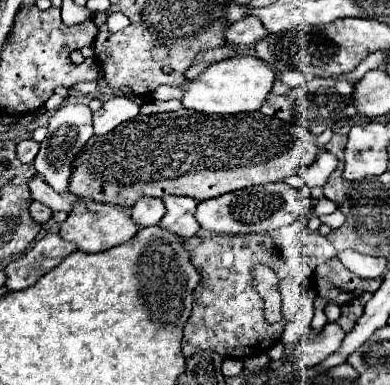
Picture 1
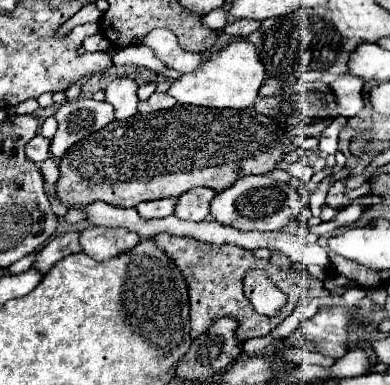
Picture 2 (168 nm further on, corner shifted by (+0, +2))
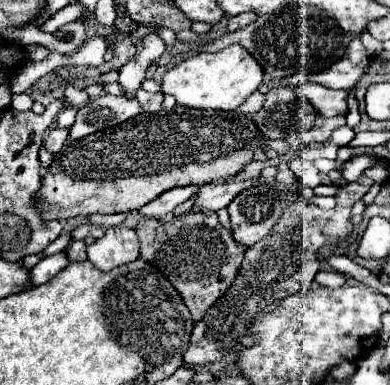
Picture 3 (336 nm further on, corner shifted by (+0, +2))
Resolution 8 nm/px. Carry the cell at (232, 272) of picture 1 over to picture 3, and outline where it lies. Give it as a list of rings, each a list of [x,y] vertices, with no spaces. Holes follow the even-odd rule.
[[[189,211],[175,217],[169,223],[155,219],[141,219],[137,225],[141,243],[141,257],[153,263],[179,291],[187,309],[193,315],[193,323],[199,323],[209,307],[231,287],[239,275],[245,249],[233,241],[231,233],[217,221],[217,213]]]

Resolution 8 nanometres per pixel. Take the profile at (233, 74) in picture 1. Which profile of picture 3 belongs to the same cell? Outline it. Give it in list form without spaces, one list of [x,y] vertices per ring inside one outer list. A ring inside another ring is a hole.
[[[229,45],[217,53],[199,53],[169,69],[163,75],[161,91],[177,99],[179,105],[197,109],[237,109],[263,81],[263,69],[241,45]]]

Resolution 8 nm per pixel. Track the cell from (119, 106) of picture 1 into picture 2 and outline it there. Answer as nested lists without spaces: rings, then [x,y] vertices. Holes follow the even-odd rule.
[[[117,77],[107,85],[105,101],[109,101],[115,107],[117,119],[129,119],[137,113],[137,89],[139,85],[131,77]]]

